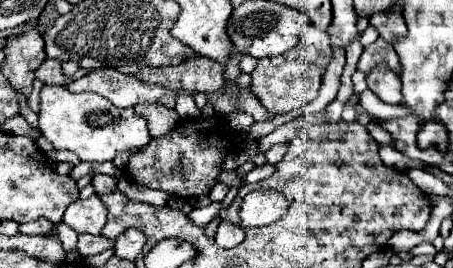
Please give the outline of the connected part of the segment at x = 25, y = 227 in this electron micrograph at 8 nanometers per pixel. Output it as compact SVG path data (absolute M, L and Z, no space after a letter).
M36 219L30 223L22 223L20 225L20 233L24 235L48 235L52 231L54 223L50 223L48 219Z

